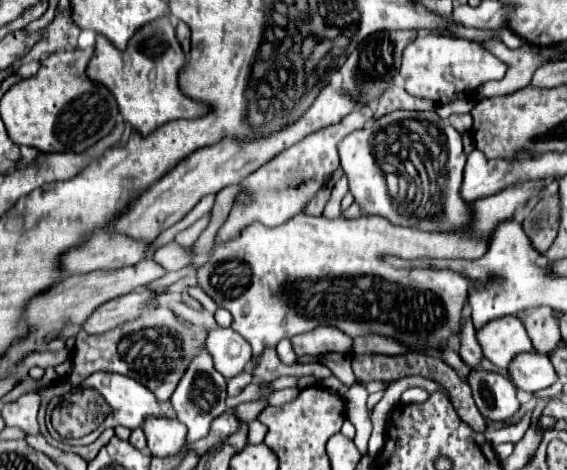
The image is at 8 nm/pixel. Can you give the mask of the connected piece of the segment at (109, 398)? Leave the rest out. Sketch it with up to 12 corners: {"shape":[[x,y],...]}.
{"shape":[[94,373],[86,387],[112,407],[106,421],[81,438],[93,443],[107,428],[136,429],[166,415],[156,395],[118,373]]}

